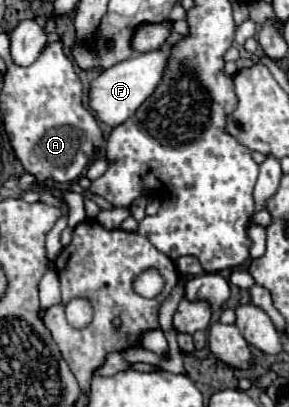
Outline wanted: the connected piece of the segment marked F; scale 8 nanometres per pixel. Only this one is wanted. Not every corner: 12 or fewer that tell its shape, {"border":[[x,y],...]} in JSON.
{"border":[[149,51],[95,75],[91,111],[121,125],[157,87],[165,53]]}

